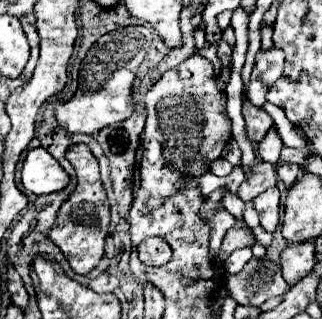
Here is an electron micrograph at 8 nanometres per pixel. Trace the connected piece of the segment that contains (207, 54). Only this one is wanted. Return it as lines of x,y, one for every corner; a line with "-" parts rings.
217,41
210,45
210,47
202,48
200,50
200,54
204,56
206,59
208,59
212,64
214,65
214,71
216,73
216,77
220,77
220,71
221,71
221,63
219,58
217,57
217,49
220,41

